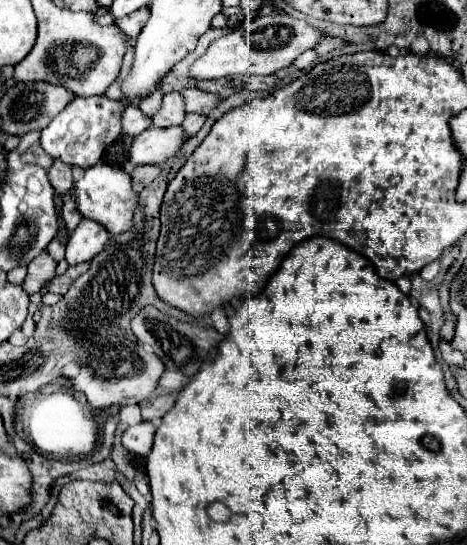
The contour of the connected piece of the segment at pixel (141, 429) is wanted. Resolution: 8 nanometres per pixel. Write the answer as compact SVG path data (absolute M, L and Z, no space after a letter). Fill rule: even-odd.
M142 421L142 423L128 427L124 431L122 443L134 455L148 455L150 449L152 449L154 433L156 433L156 425L150 423L150 421Z

